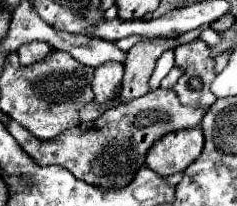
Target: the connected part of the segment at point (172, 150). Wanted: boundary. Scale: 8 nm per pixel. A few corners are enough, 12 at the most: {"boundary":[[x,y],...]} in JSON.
{"boundary":[[200,127],[174,131],[148,149],[146,165],[174,175],[202,153]]}

